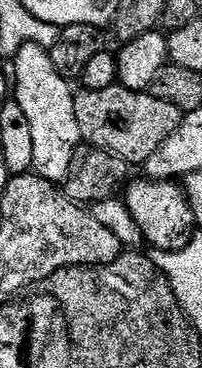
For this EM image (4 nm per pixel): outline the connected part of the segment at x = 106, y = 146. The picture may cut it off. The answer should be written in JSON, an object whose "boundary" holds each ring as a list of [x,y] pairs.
{"boundary":[[[120,86],[90,92],[81,90],[74,95],[73,101],[75,102],[75,118],[79,118],[82,141],[102,153],[114,152],[119,159],[126,160],[129,164],[137,164],[137,166],[144,165],[145,160],[151,158],[151,154],[155,154],[155,150],[159,150],[159,146],[163,146],[163,142],[167,142],[171,134],[175,134],[183,115],[179,109],[171,106],[171,102],[163,102],[149,92],[136,92]]]}

